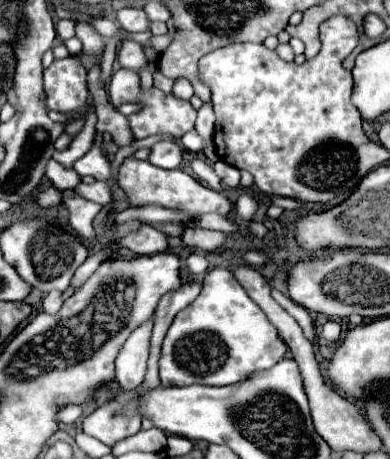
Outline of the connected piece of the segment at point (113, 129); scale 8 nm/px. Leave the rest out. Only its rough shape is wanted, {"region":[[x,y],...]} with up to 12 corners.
{"region":[[99,63],[89,71],[89,91],[99,117],[97,131],[117,147],[135,141],[129,119],[109,103],[99,83]]}

